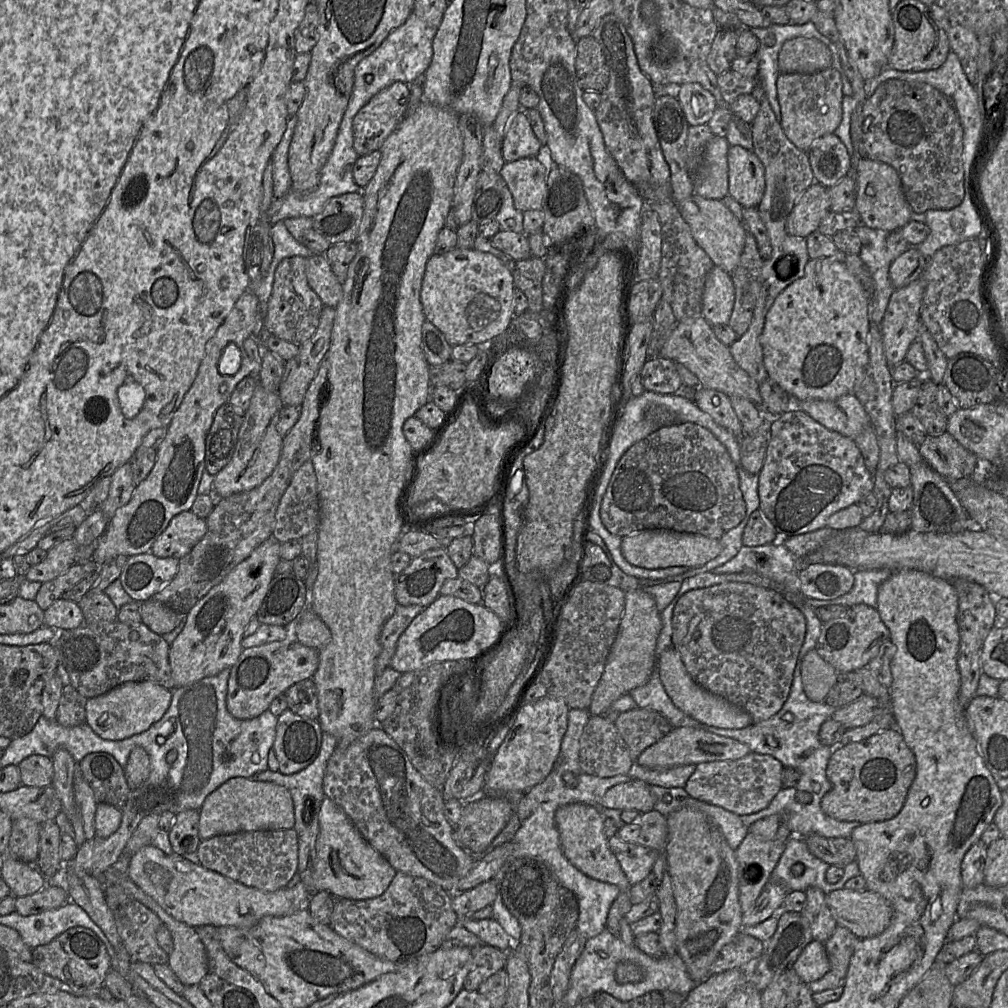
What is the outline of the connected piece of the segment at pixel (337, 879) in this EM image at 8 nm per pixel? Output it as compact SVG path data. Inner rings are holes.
M324 797L319 813L319 834L312 871L312 895L329 892L334 898L366 900L382 895L396 870L360 834L345 812L330 798Z

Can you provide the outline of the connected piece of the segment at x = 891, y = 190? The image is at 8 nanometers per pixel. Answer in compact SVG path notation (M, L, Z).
M861 158L856 163L855 182L855 210L862 224L873 229L893 232L911 220L913 210L905 198L898 172L891 165Z

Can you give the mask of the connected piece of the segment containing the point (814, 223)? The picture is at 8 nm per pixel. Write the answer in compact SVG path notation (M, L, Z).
M813 182L798 198L787 217L786 231L794 237L806 238L818 230L824 217L831 211L829 188Z

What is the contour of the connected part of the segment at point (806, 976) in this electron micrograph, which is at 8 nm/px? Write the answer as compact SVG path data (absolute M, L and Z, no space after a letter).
M811 941L800 953L792 968L806 984L822 978L831 970L824 944Z

